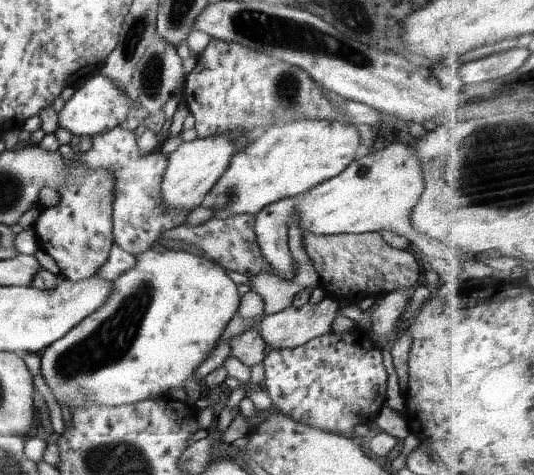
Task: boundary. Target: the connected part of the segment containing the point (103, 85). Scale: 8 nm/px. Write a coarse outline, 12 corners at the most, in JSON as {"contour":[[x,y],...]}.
{"contour":[[99,73],[57,113],[80,137],[126,124],[135,103]]}

